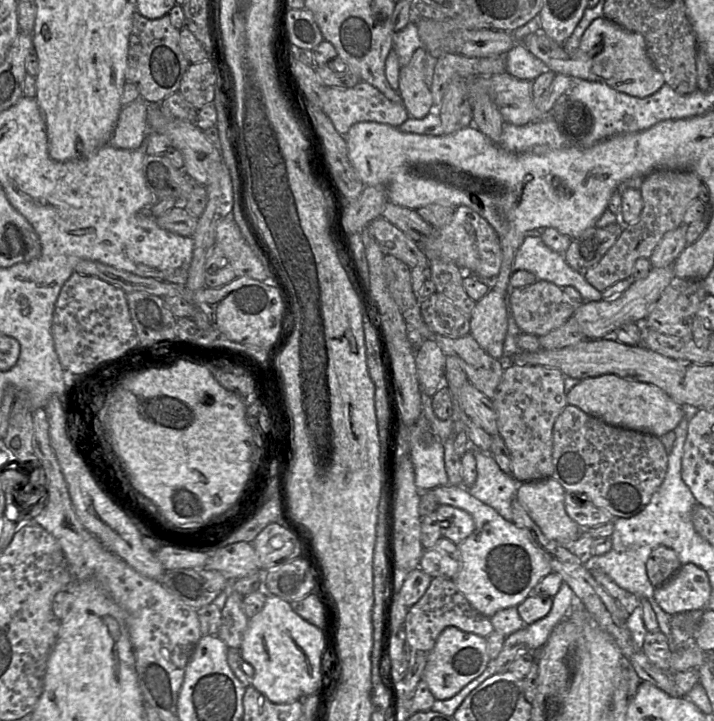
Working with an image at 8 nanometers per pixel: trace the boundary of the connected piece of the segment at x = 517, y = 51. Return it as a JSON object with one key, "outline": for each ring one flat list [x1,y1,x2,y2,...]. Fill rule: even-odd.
{"outline":[[522,44,514,45,505,54,505,62,506,73,521,80,533,81,547,70,545,63]]}

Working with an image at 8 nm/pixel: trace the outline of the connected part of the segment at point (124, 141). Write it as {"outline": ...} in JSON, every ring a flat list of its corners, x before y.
{"outline":[[141,98,122,108,110,145,134,150,147,136,148,103]]}

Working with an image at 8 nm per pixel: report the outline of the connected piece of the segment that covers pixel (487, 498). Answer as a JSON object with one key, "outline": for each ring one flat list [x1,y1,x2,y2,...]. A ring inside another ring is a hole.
{"outline":[[473,449,473,453,474,453,474,456,475,456,475,459,476,459,476,469,477,469,477,477,476,477,476,480,474,482,474,484,470,487,466,487,466,486,463,486,468,492,469,494,471,494,472,496,474,496,475,498,477,498,478,500,480,500,481,502,483,502,484,504,492,507,500,516,502,516,505,520,507,521,512,521,512,511,511,511,511,502,513,499,516,498,516,493,517,493,517,489,519,487,519,483,524,483,524,482,518,482,512,475,508,475,508,474,505,474,498,466,498,464,496,463,495,459,493,458,493,456,490,454,490,453,485,453,483,451,480,451,480,450,476,450,476,449]]}

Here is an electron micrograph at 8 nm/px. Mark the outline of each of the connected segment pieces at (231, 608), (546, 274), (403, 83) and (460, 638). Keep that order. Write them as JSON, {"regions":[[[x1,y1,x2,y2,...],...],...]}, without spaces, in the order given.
{"regions":[[[232,591,221,609,221,624,217,636,228,648,240,648,248,625,249,619,243,611,243,598,241,594]],[[527,236,518,248,512,265,512,273,516,270,527,270,536,275,538,280,546,280,557,286,572,286,576,288,584,301,598,301,603,294,587,282,584,275,574,270,565,260,564,255,550,249,540,236]],[[417,49,410,62,400,68,398,92,410,117,421,119,432,112,432,95,425,80,425,50]],[[454,626,446,627,438,636,427,657,422,674,435,700,446,700,456,695,469,682,481,675,490,661,487,637,462,631]]]}

